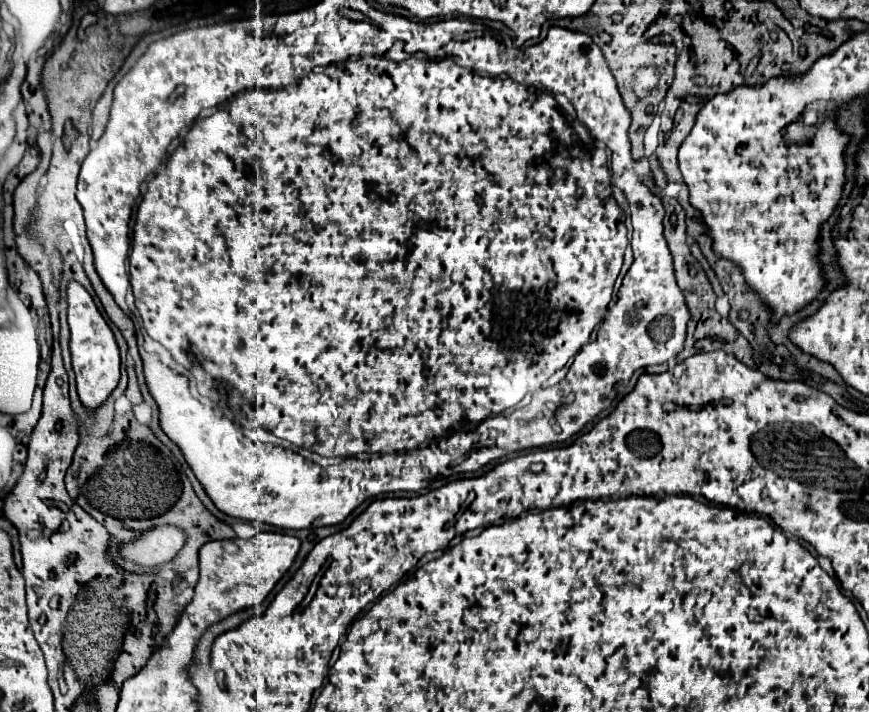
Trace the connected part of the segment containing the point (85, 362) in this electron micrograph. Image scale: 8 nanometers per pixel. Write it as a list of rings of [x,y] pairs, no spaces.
[[[78,288],[76,292],[66,292],[68,302],[68,326],[70,326],[70,354],[72,370],[76,374],[76,388],[84,408],[98,408],[106,402],[120,380],[120,356],[118,344],[106,320],[98,312],[92,296]]]

